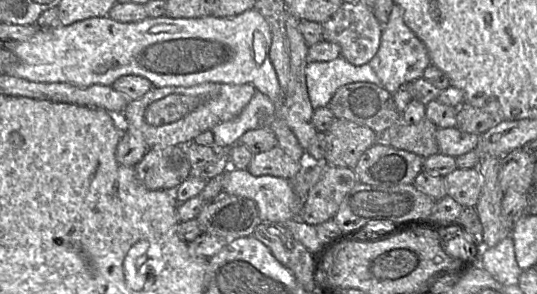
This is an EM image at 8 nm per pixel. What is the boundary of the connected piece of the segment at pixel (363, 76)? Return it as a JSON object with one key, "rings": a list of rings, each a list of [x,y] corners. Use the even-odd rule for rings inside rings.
{"rings":[[[338,57],[331,61],[310,61],[305,68],[306,85],[313,109],[327,107],[336,90],[356,82],[369,82],[381,87],[381,81],[367,63],[355,66]]]}

